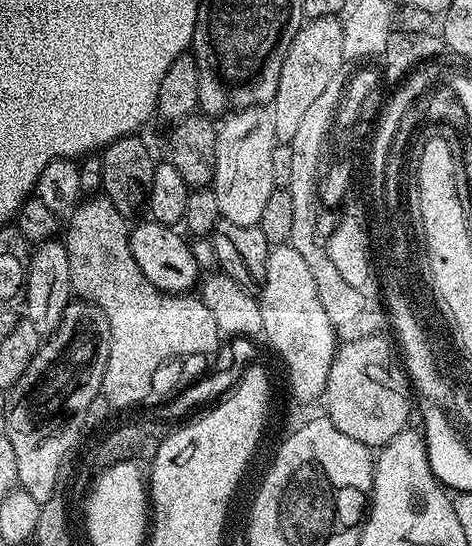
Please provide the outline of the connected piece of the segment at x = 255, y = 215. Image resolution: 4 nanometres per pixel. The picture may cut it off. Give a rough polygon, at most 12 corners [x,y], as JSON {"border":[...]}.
{"border":[[263,105],[218,124],[220,216],[258,227],[276,138]]}

